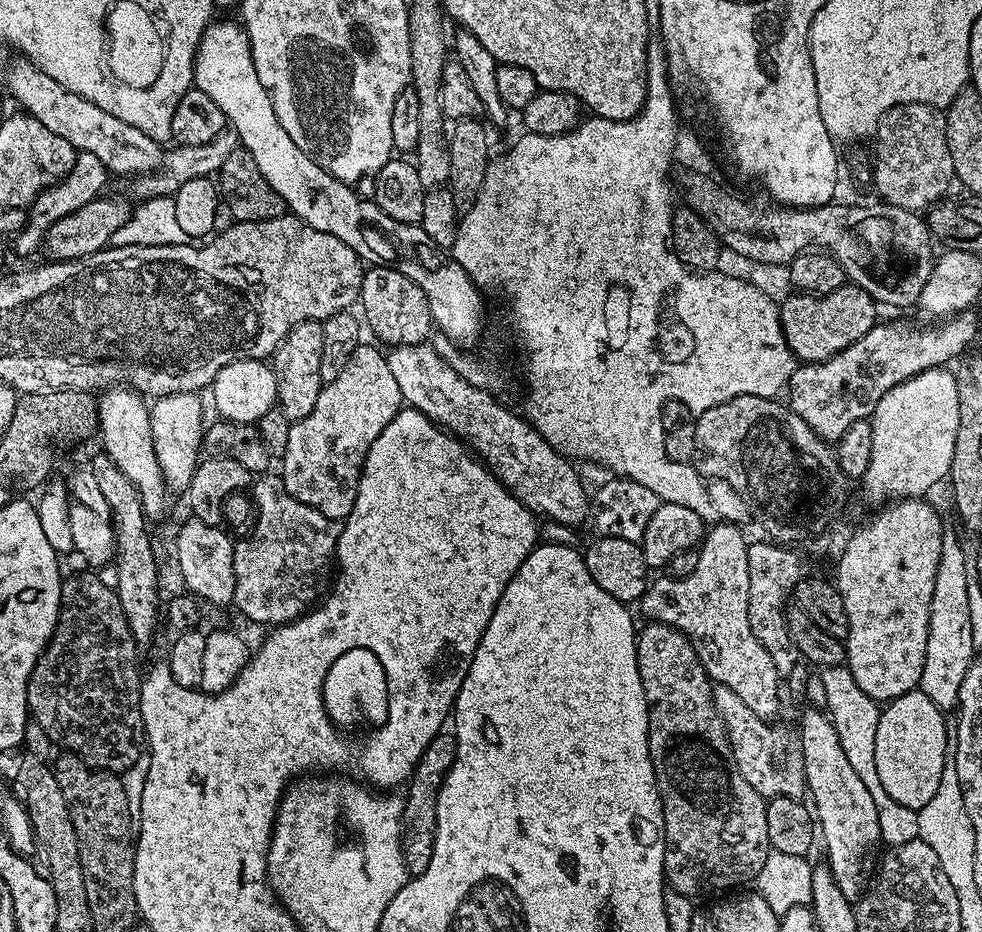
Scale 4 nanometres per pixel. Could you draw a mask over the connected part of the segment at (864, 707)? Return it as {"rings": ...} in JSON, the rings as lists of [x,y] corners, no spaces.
{"rings":[[[846,666],[825,667],[819,674],[821,674],[820,684],[824,687],[823,707],[826,709],[826,715],[838,734],[838,742],[842,746],[842,751],[846,753],[846,759],[850,761],[850,766],[854,766],[858,778],[862,778],[866,790],[870,790],[870,798],[874,798],[874,806],[878,808],[881,841],[891,846],[910,842],[911,839],[919,837],[917,809],[894,802],[894,798],[890,798],[878,778],[874,746],[881,705],[870,699],[862,690],[862,686],[858,686],[858,682],[854,682],[854,674]]]}

